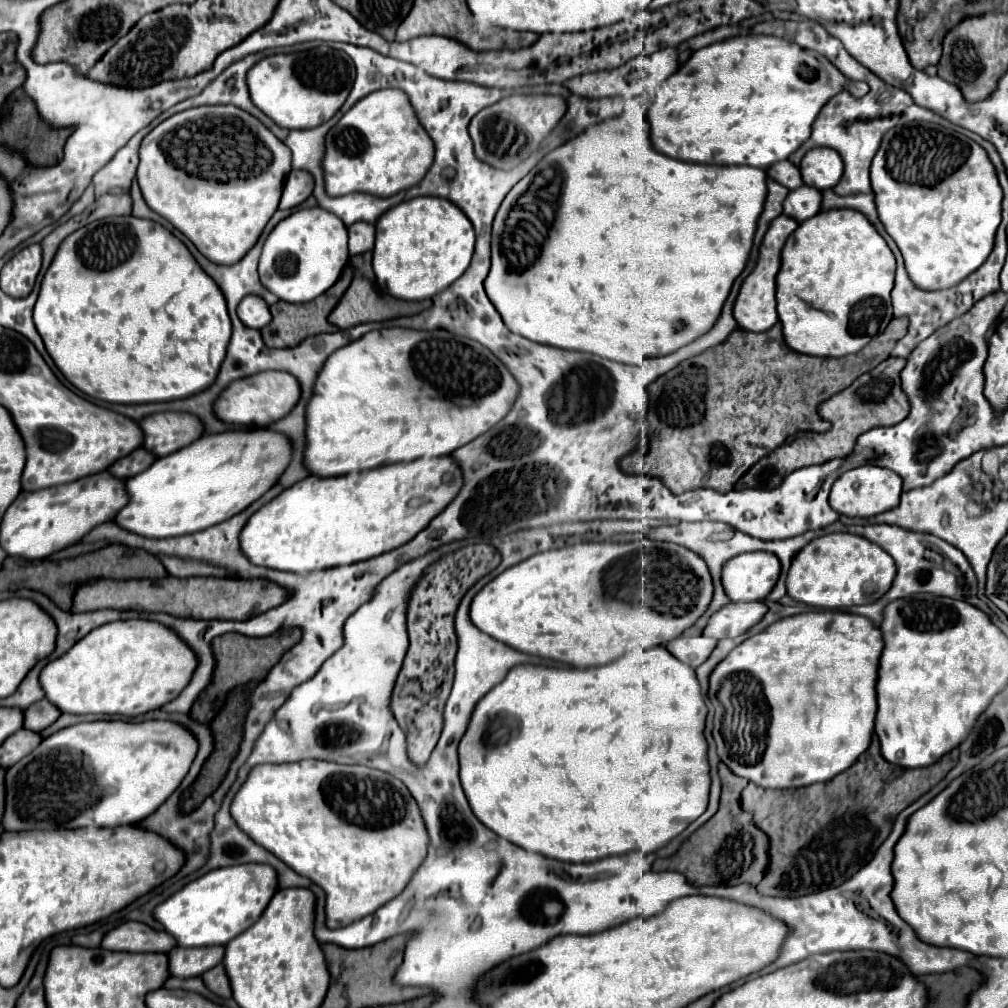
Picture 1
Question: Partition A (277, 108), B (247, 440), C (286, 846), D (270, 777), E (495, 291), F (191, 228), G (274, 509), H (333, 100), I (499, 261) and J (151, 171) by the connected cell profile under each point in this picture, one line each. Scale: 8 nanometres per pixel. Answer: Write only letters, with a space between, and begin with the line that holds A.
A H
B
C D
E I
F J
G

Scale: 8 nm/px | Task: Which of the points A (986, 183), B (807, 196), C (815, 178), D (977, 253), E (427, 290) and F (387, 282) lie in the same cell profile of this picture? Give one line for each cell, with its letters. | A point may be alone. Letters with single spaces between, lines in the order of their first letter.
A D
B
C
E F

